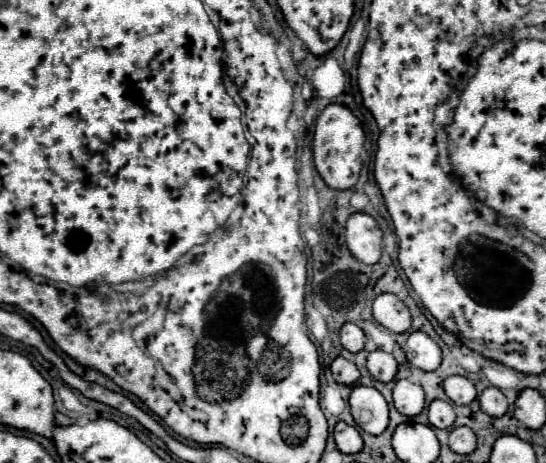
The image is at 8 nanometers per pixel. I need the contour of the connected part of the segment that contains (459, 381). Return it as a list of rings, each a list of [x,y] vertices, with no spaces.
[[[452,375],[444,381],[444,391],[446,395],[456,403],[456,405],[468,405],[476,399],[476,389],[474,383],[462,375]]]

